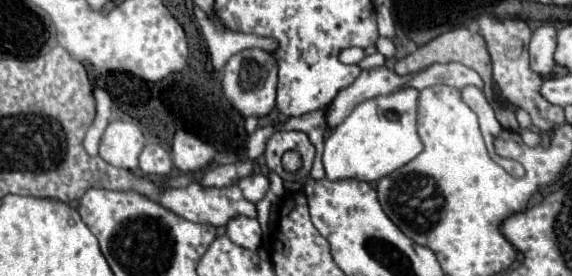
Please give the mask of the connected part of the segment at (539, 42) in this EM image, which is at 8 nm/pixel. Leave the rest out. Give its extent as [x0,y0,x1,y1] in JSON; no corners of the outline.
[530,22,556,77]

